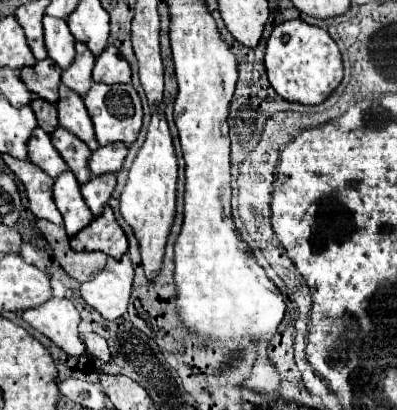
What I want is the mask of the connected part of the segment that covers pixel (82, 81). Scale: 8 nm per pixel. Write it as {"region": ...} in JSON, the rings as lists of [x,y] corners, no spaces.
{"region":[[[77,43],[75,49],[77,49],[75,61],[71,63],[69,69],[63,71],[61,81],[63,81],[71,91],[75,91],[79,97],[85,97],[85,93],[87,93],[89,87],[93,85],[91,71],[93,71],[93,65],[95,65],[95,55],[87,49],[85,43]]]}

